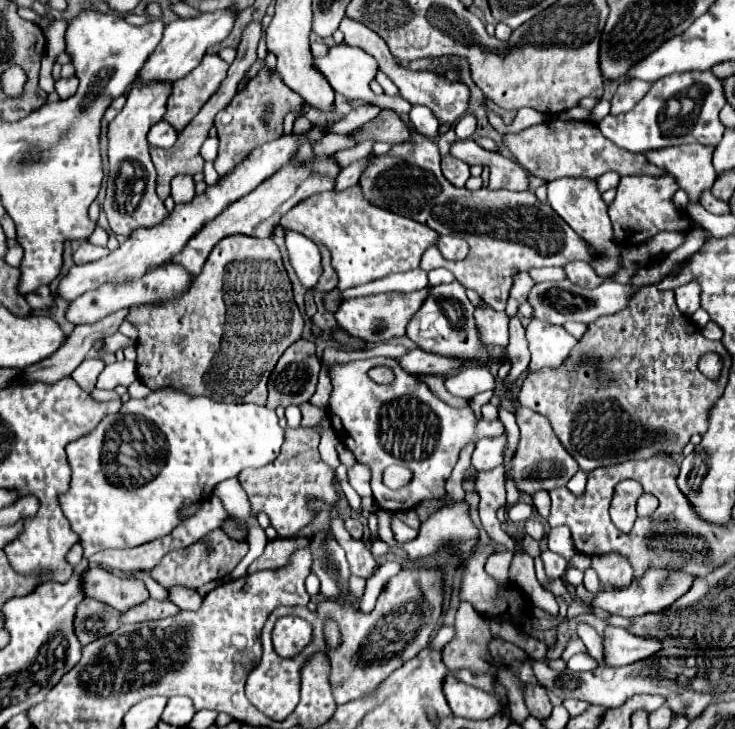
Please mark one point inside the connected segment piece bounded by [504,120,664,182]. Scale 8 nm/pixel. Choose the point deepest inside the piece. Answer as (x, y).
(554, 149)

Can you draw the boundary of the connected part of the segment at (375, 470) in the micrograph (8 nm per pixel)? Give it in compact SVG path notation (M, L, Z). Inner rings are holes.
M368 358L368 360L352 360L352 362L332 362L328 364L328 374L332 380L332 396L328 402L328 418L330 424L340 438L340 442L356 456L358 462L370 466L372 470L372 492L376 498L378 508L388 512L400 512L418 506L424 500L440 498L444 494L444 484L450 478L450 472L454 464L458 462L458 456L462 448L470 442L478 442L482 438L496 438L504 434L504 424L500 420L484 420L476 418L474 410L470 406L466 408L452 408L440 398L436 398L426 384L418 382L412 374L404 374L400 366L392 358ZM376 366L386 366L394 372L394 384L376 384L368 372ZM390 464L402 464L414 472L414 478L408 486L400 490L390 490L382 484L382 472Z

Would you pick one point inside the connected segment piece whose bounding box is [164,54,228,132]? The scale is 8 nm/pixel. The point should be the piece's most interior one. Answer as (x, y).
(190, 93)

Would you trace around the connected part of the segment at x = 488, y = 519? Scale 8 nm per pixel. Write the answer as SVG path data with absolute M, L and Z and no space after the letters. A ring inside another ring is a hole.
M496 466L492 470L476 474L474 490L480 496L478 512L480 512L480 520L482 520L484 530L488 532L488 536L496 544L502 544L502 546L512 550L514 542L510 540L510 536L506 532L502 532L500 520L496 516L498 508L502 508L506 504L506 488L504 488L504 484L506 484L504 466Z

